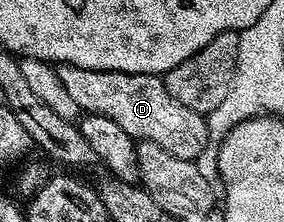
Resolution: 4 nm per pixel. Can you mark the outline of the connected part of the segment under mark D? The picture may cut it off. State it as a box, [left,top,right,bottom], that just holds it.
[55,64,210,161]

